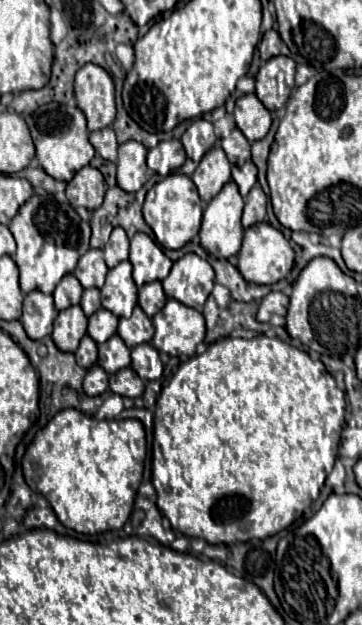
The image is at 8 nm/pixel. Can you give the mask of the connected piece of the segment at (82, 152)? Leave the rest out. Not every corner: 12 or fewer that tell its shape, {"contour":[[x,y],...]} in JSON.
{"contour":[[50,102],[28,116],[36,158],[70,182],[94,158],[80,108]]}

